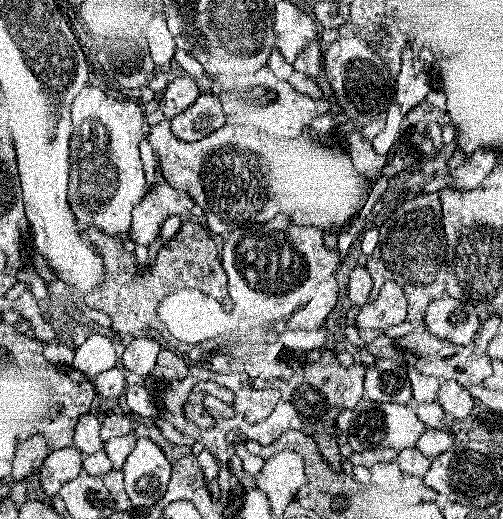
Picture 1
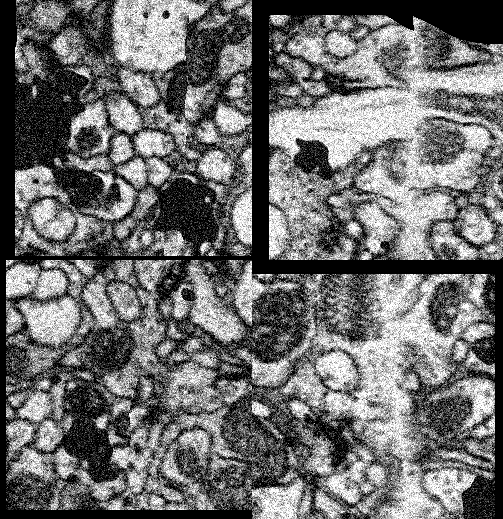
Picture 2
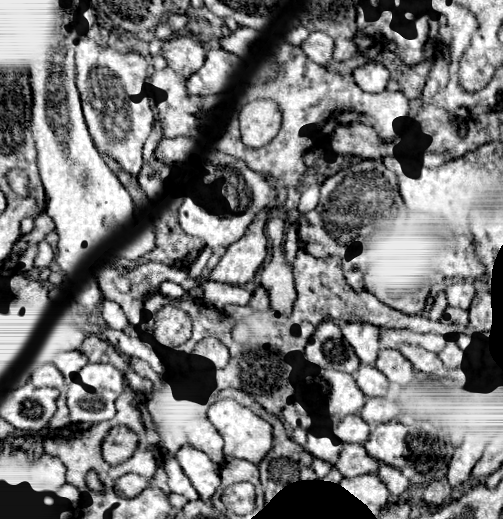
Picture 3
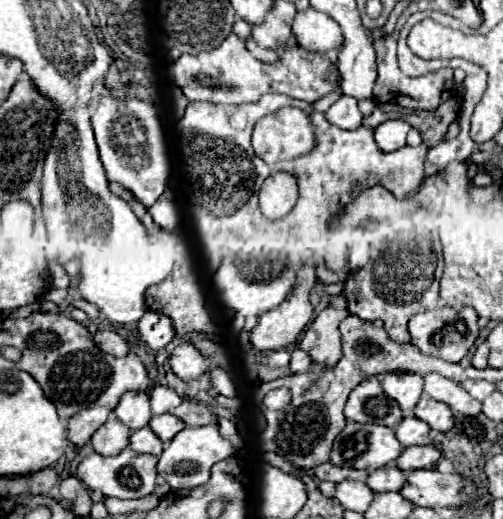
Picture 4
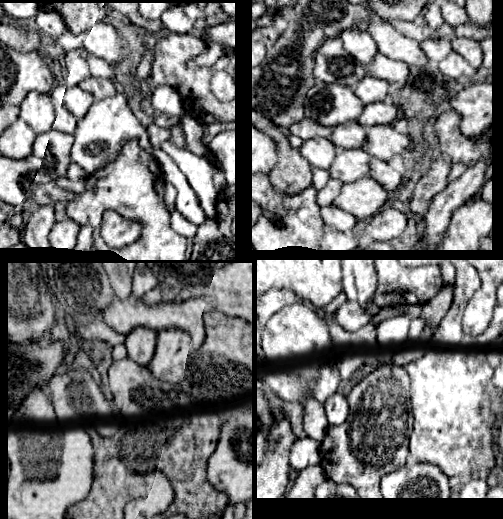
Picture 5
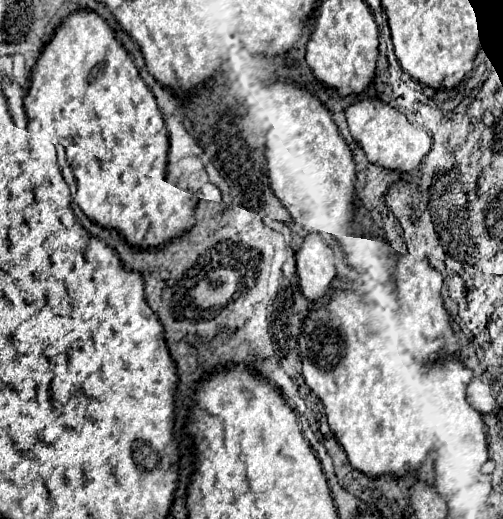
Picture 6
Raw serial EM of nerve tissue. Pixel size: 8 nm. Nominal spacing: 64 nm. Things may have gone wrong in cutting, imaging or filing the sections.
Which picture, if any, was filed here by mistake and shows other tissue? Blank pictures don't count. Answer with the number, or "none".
6

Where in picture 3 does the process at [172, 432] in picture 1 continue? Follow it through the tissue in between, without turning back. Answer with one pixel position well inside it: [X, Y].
[143, 369]

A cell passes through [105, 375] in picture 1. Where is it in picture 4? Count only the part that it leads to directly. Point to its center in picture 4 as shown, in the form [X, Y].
[156, 328]

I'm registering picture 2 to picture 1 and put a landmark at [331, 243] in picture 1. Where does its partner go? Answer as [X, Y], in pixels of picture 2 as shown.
[293, 387]

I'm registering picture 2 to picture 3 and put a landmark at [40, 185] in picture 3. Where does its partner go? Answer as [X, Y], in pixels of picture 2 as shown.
[356, 87]

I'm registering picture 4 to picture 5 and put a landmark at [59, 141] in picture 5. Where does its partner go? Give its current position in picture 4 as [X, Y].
[144, 462]

